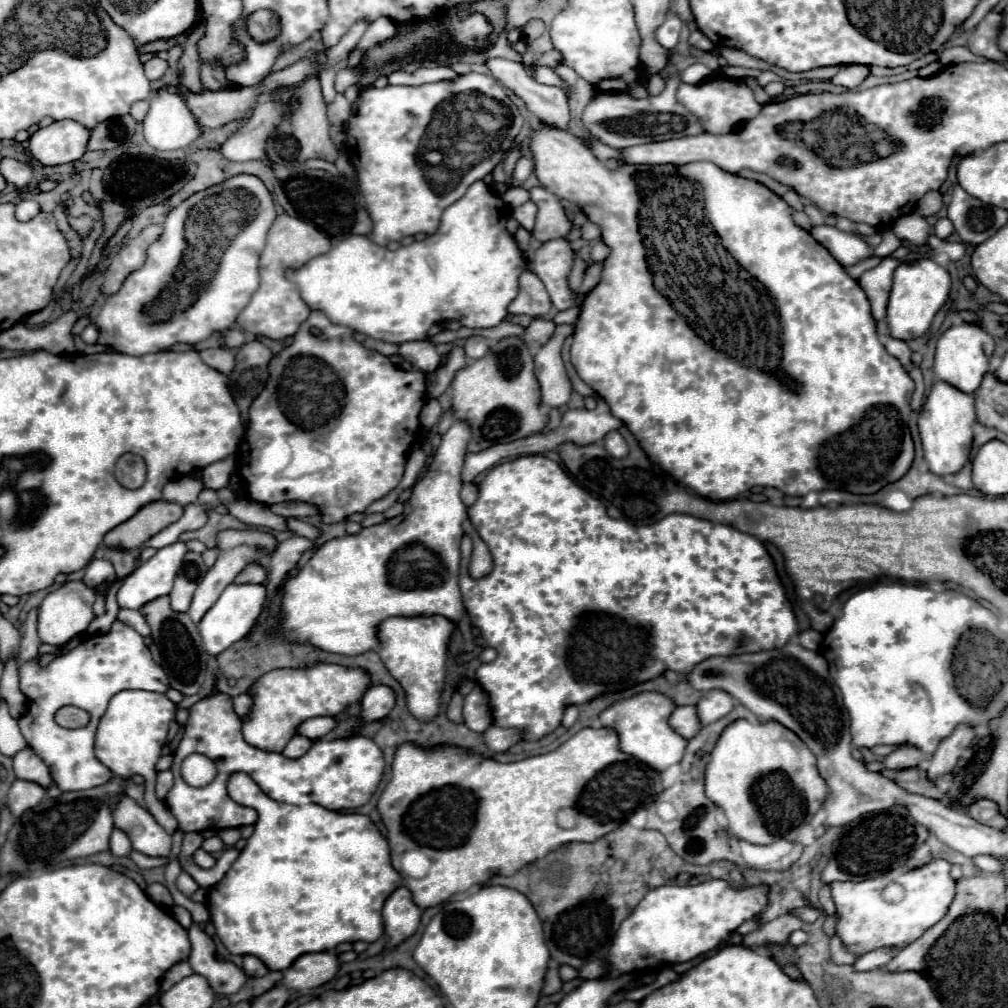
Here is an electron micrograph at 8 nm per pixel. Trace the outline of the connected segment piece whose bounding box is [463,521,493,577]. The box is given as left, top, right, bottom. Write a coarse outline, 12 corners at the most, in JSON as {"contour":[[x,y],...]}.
{"contour":[[469,521],[465,535],[475,545],[469,573],[483,577],[493,567],[491,553]]}

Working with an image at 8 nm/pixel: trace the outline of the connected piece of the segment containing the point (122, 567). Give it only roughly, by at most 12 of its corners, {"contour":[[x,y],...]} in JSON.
{"contour":[[105,547],[117,579],[135,569],[135,551]]}

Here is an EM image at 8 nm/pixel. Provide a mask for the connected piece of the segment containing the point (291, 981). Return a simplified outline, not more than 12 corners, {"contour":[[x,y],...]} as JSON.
{"contour":[[305,953],[283,971],[287,989],[315,989],[339,971],[337,955]]}

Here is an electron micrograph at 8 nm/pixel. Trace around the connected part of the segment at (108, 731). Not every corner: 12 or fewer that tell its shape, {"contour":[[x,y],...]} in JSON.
{"contour":[[119,691],[95,733],[113,777],[143,775],[149,813],[179,825],[155,797],[155,763],[175,719],[163,693]]}

